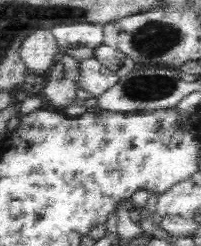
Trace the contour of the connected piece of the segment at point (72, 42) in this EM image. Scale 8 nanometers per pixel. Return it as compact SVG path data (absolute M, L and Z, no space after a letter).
M86 21L66 23L54 27L52 33L58 41L60 55L66 55L66 51L76 47L98 49L104 45L104 25L96 25L96 23L86 23Z

